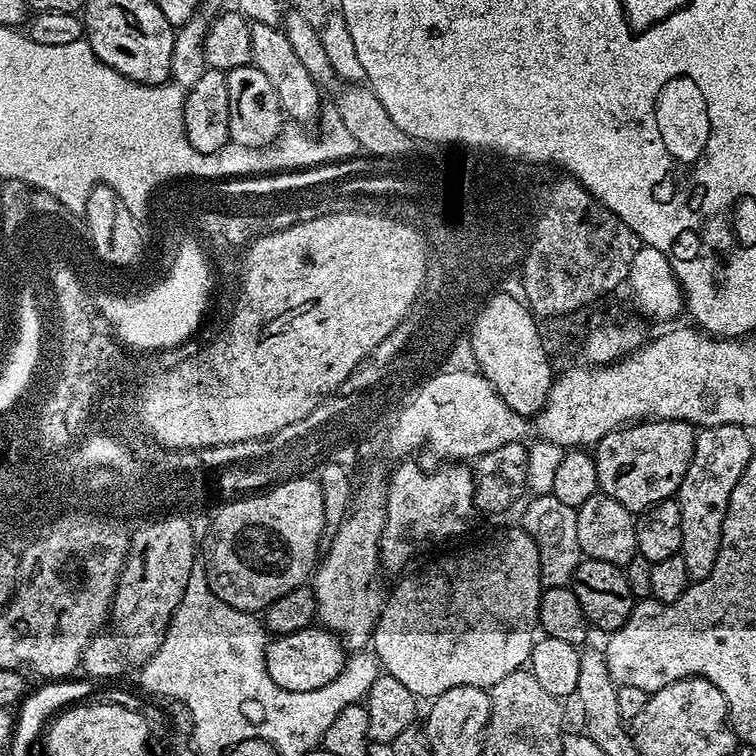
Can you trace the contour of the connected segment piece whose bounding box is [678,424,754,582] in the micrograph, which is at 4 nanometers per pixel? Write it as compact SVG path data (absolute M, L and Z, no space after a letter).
M723 424L700 428L696 433L694 454L690 458L690 466L680 483L678 499L682 510L682 546L680 556L686 562L689 581L695 582L706 578L710 570L714 570L714 558L718 558L718 550L722 542L722 522L726 518L726 506L730 506L730 494L734 494L734 486L738 486L738 478L746 470L746 466L754 458L752 440L749 429L739 428L736 424Z

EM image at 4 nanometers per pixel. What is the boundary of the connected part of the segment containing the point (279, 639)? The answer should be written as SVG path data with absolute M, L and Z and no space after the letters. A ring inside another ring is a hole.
M323 626L303 628L294 634L276 636L268 645L266 666L270 678L282 686L282 690L305 692L318 690L340 677L346 663L346 649L340 637Z

